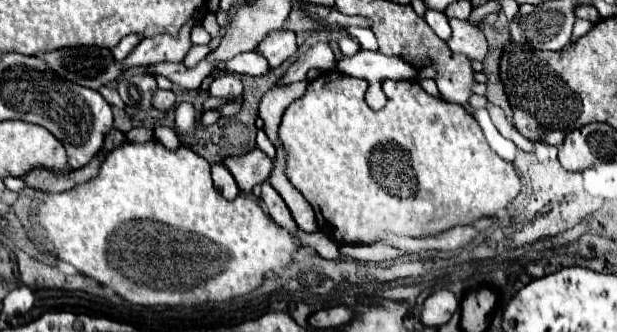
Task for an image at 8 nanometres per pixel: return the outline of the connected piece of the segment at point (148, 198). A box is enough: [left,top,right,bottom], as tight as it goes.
[39,140,299,306]

